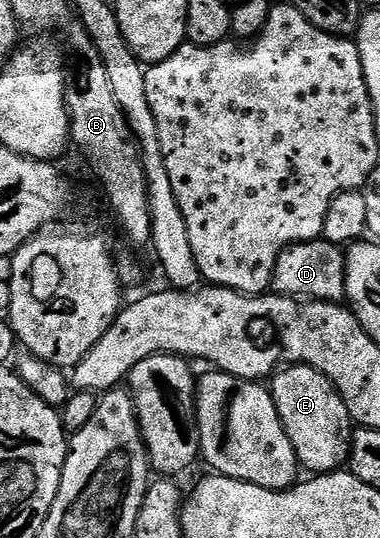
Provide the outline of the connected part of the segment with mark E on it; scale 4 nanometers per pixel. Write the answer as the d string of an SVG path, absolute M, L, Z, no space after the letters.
M287 365L275 372L269 383L269 390L277 405L277 413L285 425L285 433L289 433L289 441L293 441L300 468L307 470L308 467L308 472L311 473L326 473L340 470L350 460L353 420L341 393L335 388L333 381L325 377L325 373L312 367Z

